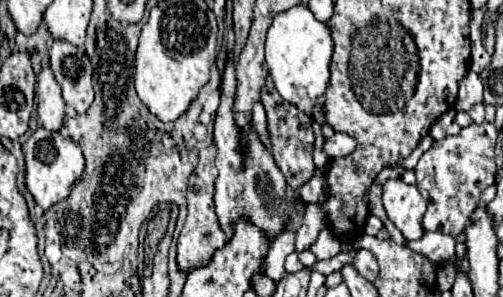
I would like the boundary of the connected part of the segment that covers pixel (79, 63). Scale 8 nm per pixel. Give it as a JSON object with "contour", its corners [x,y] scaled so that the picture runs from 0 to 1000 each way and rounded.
{"contour":[[[103,138],[95,192],[107,266],[123,293],[131,354],[147,360],[155,380],[167,380],[187,333],[179,199],[131,138]]]}

